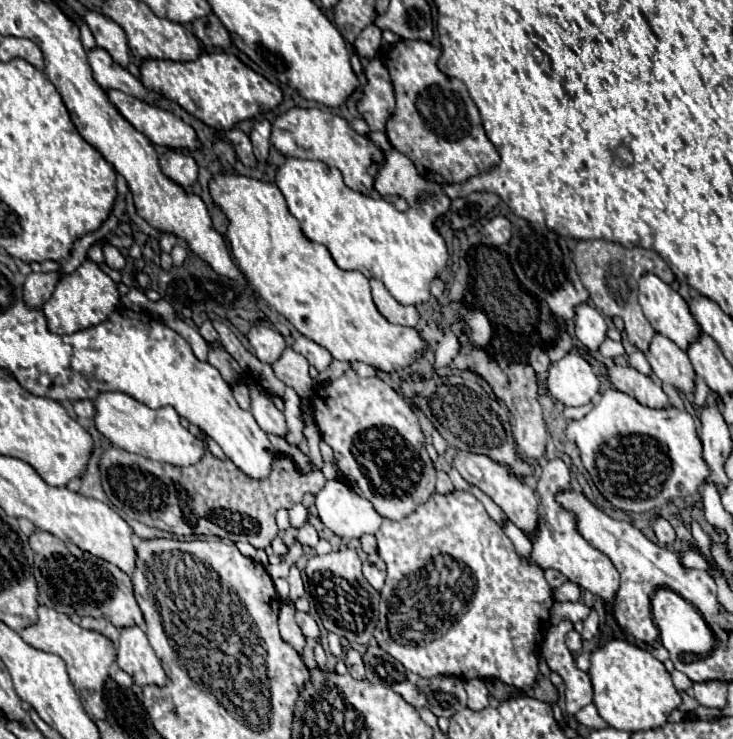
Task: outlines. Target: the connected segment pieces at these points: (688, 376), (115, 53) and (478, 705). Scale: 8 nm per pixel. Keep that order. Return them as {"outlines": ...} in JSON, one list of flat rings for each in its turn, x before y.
{"outlines":[[[656,335,646,357,648,357,648,363,654,371,654,375,662,383,676,387,682,393,694,393,696,373,692,369,692,363,690,363,686,351,682,351,678,345,674,345,674,341,670,341,668,337]],[[88,11,84,15,84,21,90,27,98,47,106,49,114,61,126,67,128,65,128,41,126,41,122,27,114,23,112,19,108,19,106,15,96,13,96,11]],[[466,681,464,689,468,693,468,707,472,711,482,711,488,705,488,689,484,685,484,681]]]}

